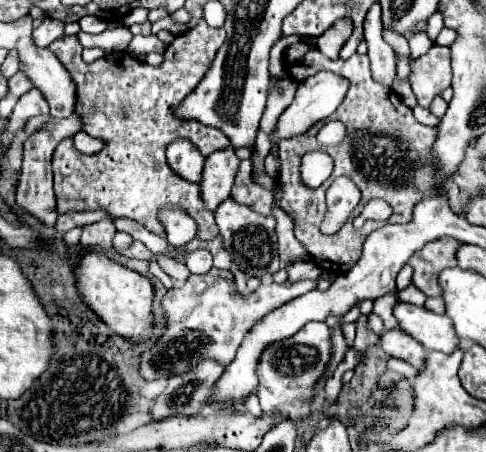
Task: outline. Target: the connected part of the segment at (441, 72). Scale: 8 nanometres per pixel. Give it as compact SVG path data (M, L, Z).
M434 45L426 55L412 61L412 75L410 83L418 105L430 107L432 99L440 95L452 81L452 67L450 67L450 49Z

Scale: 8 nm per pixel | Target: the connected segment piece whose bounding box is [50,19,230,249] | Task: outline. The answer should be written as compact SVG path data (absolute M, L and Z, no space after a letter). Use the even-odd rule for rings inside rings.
M202 19L196 27L178 35L164 51L164 61L158 67L122 51L108 53L94 63L82 61L82 45L78 37L62 37L50 45L50 51L62 61L76 85L76 107L74 111L82 119L82 131L92 137L104 139L106 147L98 155L80 153L72 137L60 141L52 157L54 191L58 201L58 213L66 211L96 211L102 209L108 216L82 228L80 245L84 249L110 249L117 232L115 221L118 217L136 219L148 231L166 237L160 221L160 205L180 205L198 223L198 239L212 241L218 235L214 213L204 207L198 185L178 177L166 163L166 145L178 137L190 139L204 157L214 151L230 147L228 137L196 121L180 121L172 115L172 109L196 89L200 79L210 69L216 51L224 43L226 31L212 29ZM130 107L130 115L124 117L124 109Z

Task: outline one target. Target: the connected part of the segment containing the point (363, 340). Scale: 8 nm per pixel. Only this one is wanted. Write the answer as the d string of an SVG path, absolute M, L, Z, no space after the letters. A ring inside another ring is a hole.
M358 317L356 319L356 339L354 339L354 349L366 351L370 347L374 347L378 335L374 331L368 329L368 317Z

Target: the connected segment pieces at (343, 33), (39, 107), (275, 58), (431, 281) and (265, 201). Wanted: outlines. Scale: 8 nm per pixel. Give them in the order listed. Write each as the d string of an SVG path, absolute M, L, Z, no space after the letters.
M348 19L336 21L336 25L334 25L330 31L326 31L322 37L318 37L316 47L318 47L322 53L326 53L326 57L336 59L338 53L340 53L340 49L342 49L342 43L346 43L344 39L350 37L350 31L352 31L350 25L352 25L352 23L350 23Z
M30 89L28 93L24 93L18 99L14 113L8 121L8 129L2 135L4 143L10 143L16 135L16 131L20 131L22 125L26 123L26 119L32 115L48 115L48 101L46 101L46 97L42 97L42 93L38 89Z
M284 37L272 47L272 53L270 53L270 79L282 79L286 75L282 53L284 53L284 47L290 45L290 43L294 43L294 39L292 37Z
M440 237L438 241L426 243L407 262L412 269L412 285L416 285L424 295L434 297L442 295L442 287L438 285L438 275L446 267L456 267L456 251L460 241L452 237Z
M250 159L240 161L238 173L236 173L236 179L232 185L232 199L236 203L248 205L250 209L254 209L262 215L272 215L272 193L252 181Z

